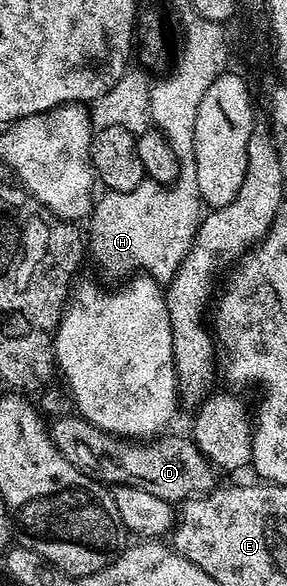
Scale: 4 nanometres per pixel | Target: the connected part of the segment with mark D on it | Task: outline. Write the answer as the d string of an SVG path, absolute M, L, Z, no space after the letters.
M78 414L59 416L50 425L49 431L57 450L61 450L61 454L69 458L73 466L108 485L128 484L139 490L146 490L157 498L165 498L172 506L209 494L217 487L216 465L207 460L194 439L186 435L164 434L146 442L136 442L131 438L112 436L110 432L93 426Z

